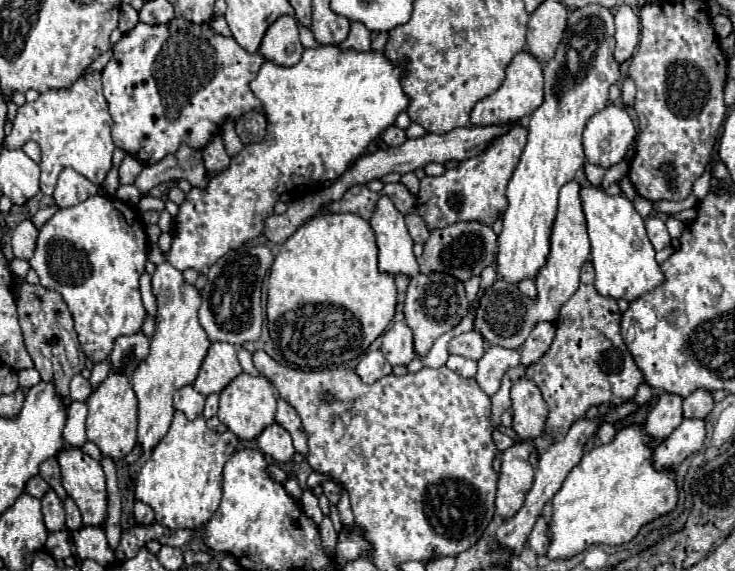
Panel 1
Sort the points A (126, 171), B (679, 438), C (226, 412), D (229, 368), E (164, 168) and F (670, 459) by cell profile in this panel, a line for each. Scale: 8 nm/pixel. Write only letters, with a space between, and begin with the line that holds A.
A
B F
C
D
E

